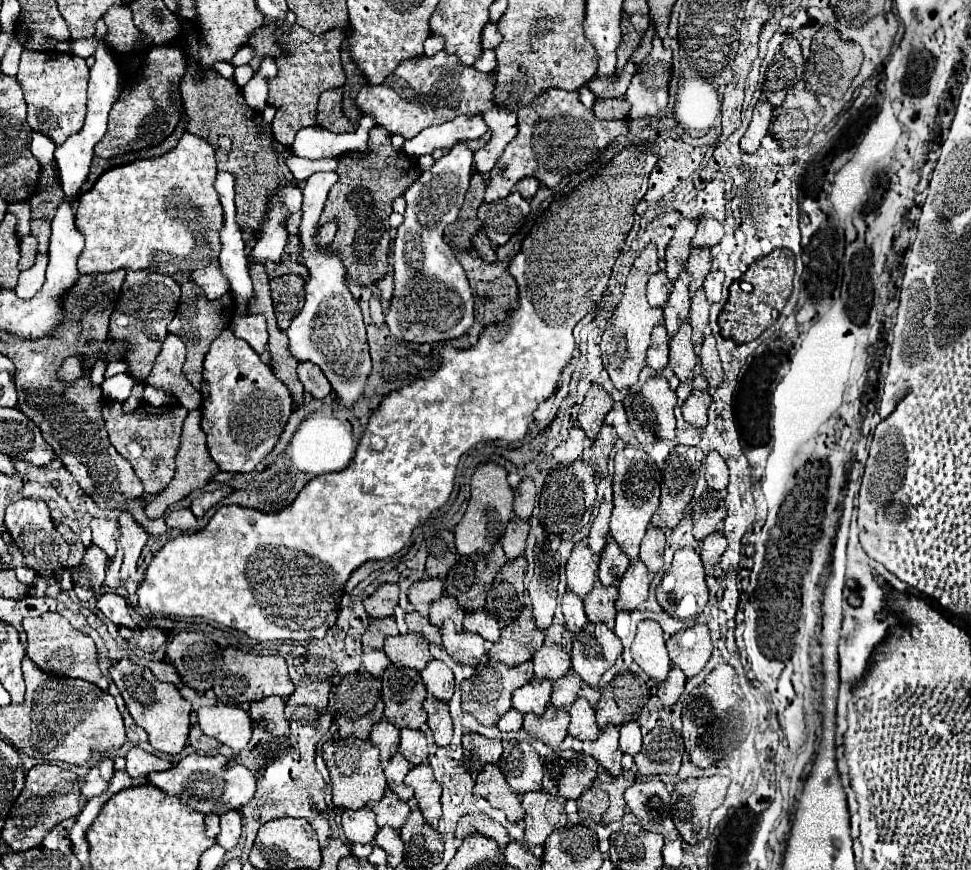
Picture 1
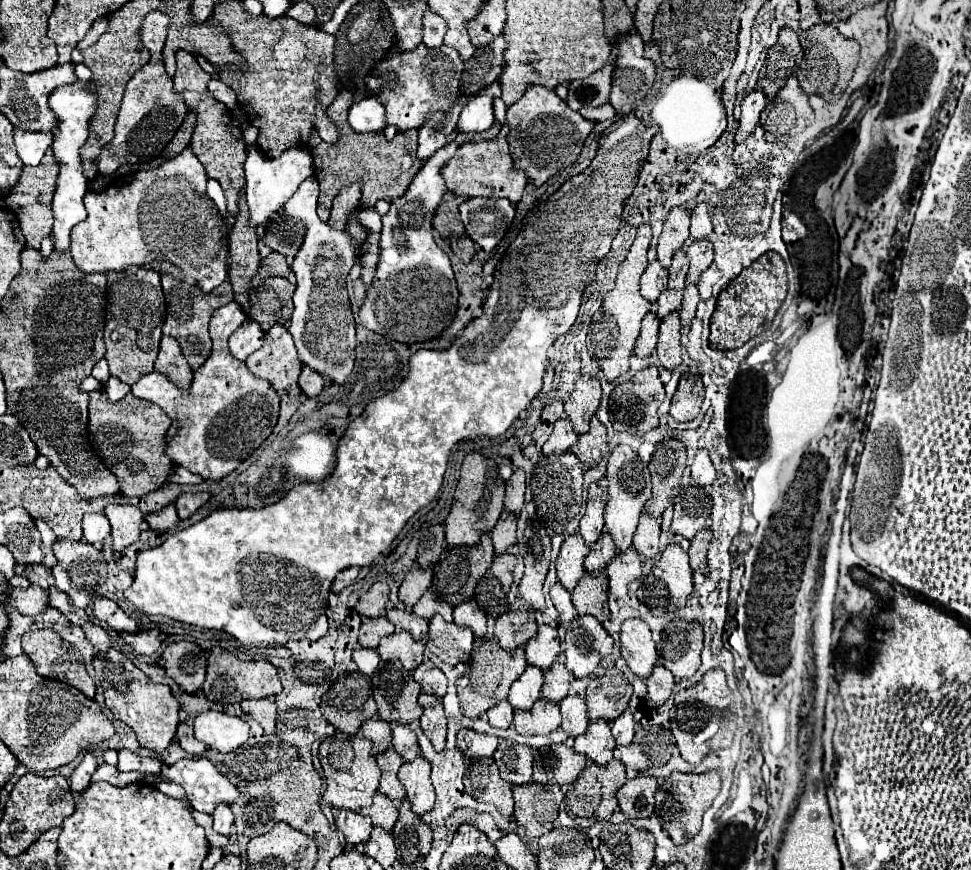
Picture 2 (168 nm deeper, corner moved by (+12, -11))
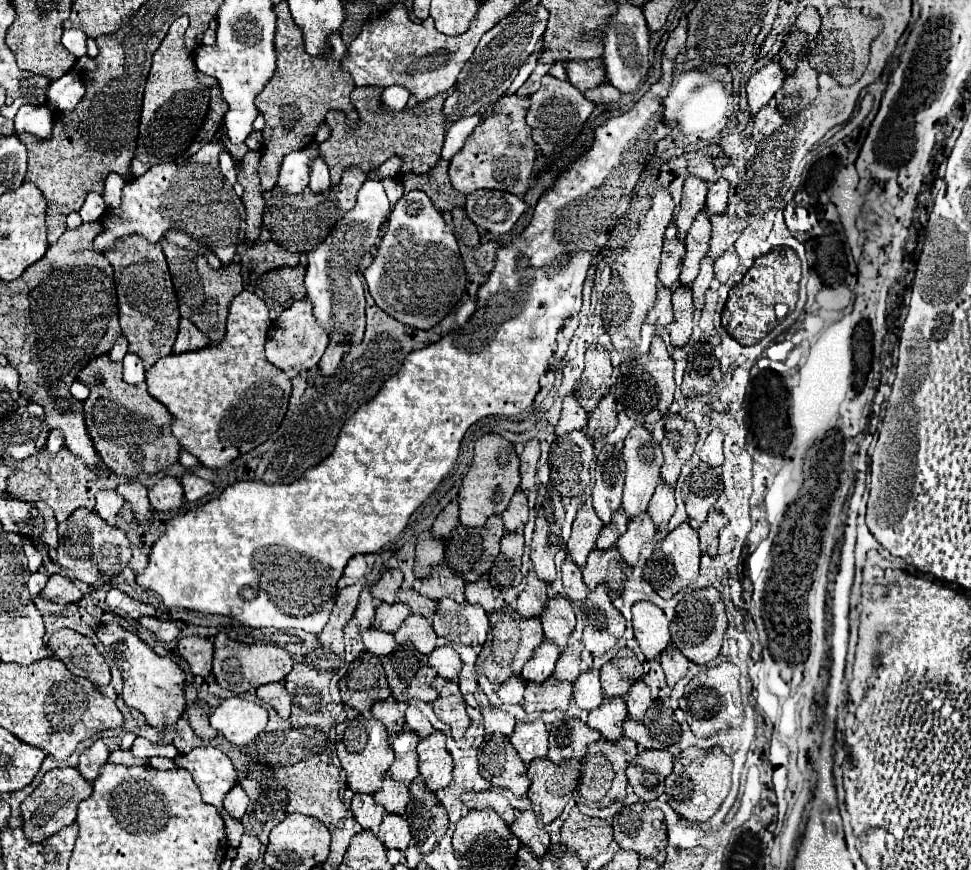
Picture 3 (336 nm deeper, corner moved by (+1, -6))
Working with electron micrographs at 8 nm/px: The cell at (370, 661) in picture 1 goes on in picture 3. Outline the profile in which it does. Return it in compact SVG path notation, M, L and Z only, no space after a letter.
M374 628L362 632L362 640L364 640L366 650L368 650L370 654L378 656L378 658L388 656L388 654L394 650L394 646L396 646L396 640L394 640L392 634L388 634L388 632L378 632L378 630L374 630Z

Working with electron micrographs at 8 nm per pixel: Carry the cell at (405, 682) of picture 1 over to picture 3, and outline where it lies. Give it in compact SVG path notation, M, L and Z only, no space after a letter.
M410 644L396 646L384 660L386 680L396 702L434 702L436 690L430 686L436 670L428 668L428 656Z

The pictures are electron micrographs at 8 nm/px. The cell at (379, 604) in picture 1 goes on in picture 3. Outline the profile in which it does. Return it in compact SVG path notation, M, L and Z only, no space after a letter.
M396 568L396 570L388 570L384 572L384 576L378 580L378 584L374 584L370 588L372 596L378 600L378 602L386 602L386 604L394 604L396 602L396 592L400 590L400 584L402 584L402 572Z

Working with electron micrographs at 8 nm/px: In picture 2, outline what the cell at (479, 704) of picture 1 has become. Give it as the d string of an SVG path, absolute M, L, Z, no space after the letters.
M481 637L479 641L475 639L475 647L473 647L471 659L467 663L469 665L467 665L465 675L457 679L457 695L459 695L459 703L461 703L461 709L463 709L463 715L473 719L473 717L479 717L481 713L485 713L491 705L507 699L511 683L527 667L525 645L519 645L513 653L509 653L495 639Z

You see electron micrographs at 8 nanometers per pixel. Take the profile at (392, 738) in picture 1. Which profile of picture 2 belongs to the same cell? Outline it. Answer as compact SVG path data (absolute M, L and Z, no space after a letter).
M375 715L367 721L363 721L361 733L363 733L363 737L373 741L373 755L379 755L385 749L391 749L391 725L387 721L383 721L381 717Z

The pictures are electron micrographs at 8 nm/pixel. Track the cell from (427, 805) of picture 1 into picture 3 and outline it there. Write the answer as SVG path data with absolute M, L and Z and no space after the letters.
M436 732L418 744L418 770L432 792L448 788L452 780L452 758L444 742L446 736Z

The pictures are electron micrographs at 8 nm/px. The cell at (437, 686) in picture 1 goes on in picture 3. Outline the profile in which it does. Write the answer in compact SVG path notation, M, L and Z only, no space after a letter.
M438 646L432 654L430 654L430 666L436 668L440 678L446 680L456 680L460 670L462 670L462 662L460 656L450 648L450 646Z

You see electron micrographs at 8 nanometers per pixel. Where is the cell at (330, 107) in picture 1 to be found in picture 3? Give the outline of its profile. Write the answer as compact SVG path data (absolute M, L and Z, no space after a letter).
M378 86L354 88L350 100L360 116L356 130L346 126L346 118L342 112L338 110L328 112L324 124L330 126L330 138L320 144L320 156L330 168L332 188L340 186L342 174L352 166L360 168L362 172L370 172L378 168L382 162L386 162L390 156L400 156L402 158L402 168L398 172L400 176L402 174L426 174L434 168L436 160L440 158L444 132L446 132L444 128L446 124L442 120L442 104L448 94L446 92L438 94L432 100L416 104L412 110L404 108L402 112L396 112L396 114L388 114L380 110L380 94L382 94L382 88Z

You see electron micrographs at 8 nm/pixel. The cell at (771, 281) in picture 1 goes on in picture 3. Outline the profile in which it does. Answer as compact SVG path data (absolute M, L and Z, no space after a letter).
M774 248L768 254L754 260L752 268L744 274L740 284L730 290L722 312L724 330L744 346L752 346L760 342L776 324L774 306L784 302L790 310L798 300L798 282L800 282L800 260L792 248Z

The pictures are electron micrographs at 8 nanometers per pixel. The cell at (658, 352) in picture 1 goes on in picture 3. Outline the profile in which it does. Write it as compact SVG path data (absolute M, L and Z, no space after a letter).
M664 286L658 288L656 304L654 304L654 308L648 312L648 318L646 318L646 322L648 322L650 326L654 326L656 330L666 328L666 326L672 322L670 296L672 296L672 290L670 290L670 288L664 288Z

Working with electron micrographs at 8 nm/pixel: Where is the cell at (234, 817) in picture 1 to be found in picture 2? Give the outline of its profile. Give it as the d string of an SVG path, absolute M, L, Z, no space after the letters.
M221 803L217 805L217 809L213 811L213 829L221 835L229 835L229 827L233 825L233 813L231 813L231 807L227 803Z

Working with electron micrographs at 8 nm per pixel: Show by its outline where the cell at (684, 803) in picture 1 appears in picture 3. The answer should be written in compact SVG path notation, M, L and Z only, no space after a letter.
M698 748L684 750L674 760L674 770L666 778L666 796L668 804L688 822L706 822L724 802L726 794L730 792L730 774L732 774L732 760L722 752L722 748L712 748L708 752Z

